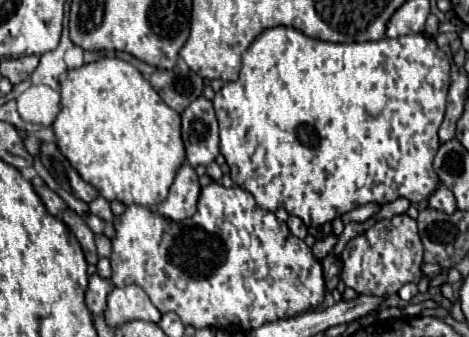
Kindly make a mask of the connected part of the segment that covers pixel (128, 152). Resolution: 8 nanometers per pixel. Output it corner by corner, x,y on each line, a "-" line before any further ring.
103,57
95,63
83,65
79,69
71,69
67,71
67,77
61,81
61,113
57,115
55,123
53,123
53,131
57,137
57,147
59,151
69,159
69,163
75,167
75,171
89,183
93,185
99,195
103,195
107,201
121,201
123,205
143,205
143,207
157,207
159,203
165,201
167,191
175,179
175,173
179,171
179,167
185,161
185,147
183,147
183,139
181,136
181,117
177,111
171,111
171,107
167,107
163,103
163,99
159,99
159,93
151,87
151,83
147,83
147,79
141,77
141,73
131,65
125,63
117,57

